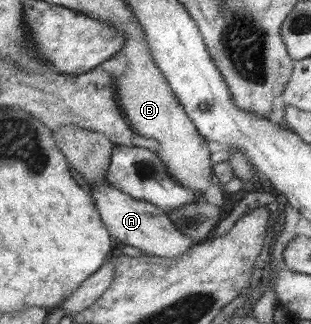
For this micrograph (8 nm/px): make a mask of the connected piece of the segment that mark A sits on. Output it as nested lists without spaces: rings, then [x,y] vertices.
[[[88,183],[88,186],[99,209],[99,217],[103,219],[103,225],[111,231],[111,236],[116,238],[120,246],[138,248],[157,257],[174,258],[188,252],[195,245],[193,240],[188,239],[188,236],[174,226],[164,210],[152,203],[132,198],[108,183]]]

